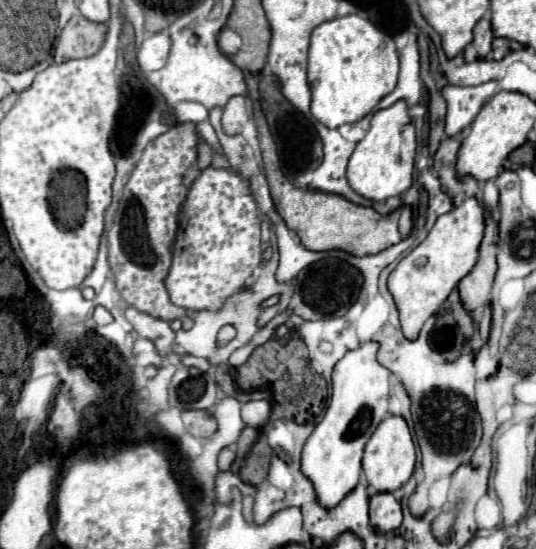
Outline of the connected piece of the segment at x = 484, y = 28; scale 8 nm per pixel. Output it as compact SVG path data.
M484 17L474 27L474 47L480 57L490 57L492 39L494 39L494 35L492 35L492 27L490 27L490 19Z

